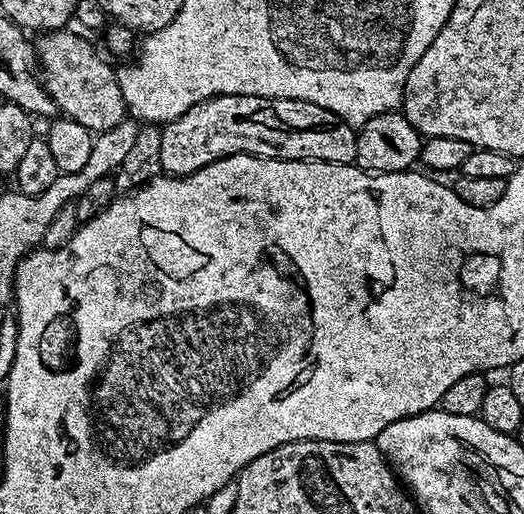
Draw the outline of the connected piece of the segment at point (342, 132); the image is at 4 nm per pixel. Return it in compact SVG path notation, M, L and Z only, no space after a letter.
M215 94L213 98L194 104L182 116L162 129L162 152L159 169L168 176L193 174L206 164L231 154L253 154L259 158L285 158L295 162L338 162L352 164L356 160L356 130L346 120L334 116L318 104L293 98L263 98L245 94Z

